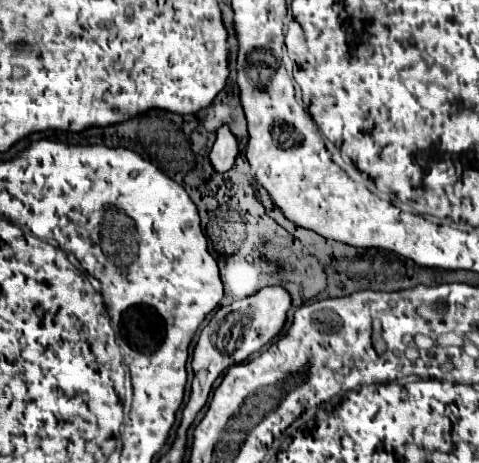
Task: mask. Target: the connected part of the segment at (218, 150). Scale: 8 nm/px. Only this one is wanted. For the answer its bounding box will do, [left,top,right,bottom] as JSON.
[210,126,238,172]

